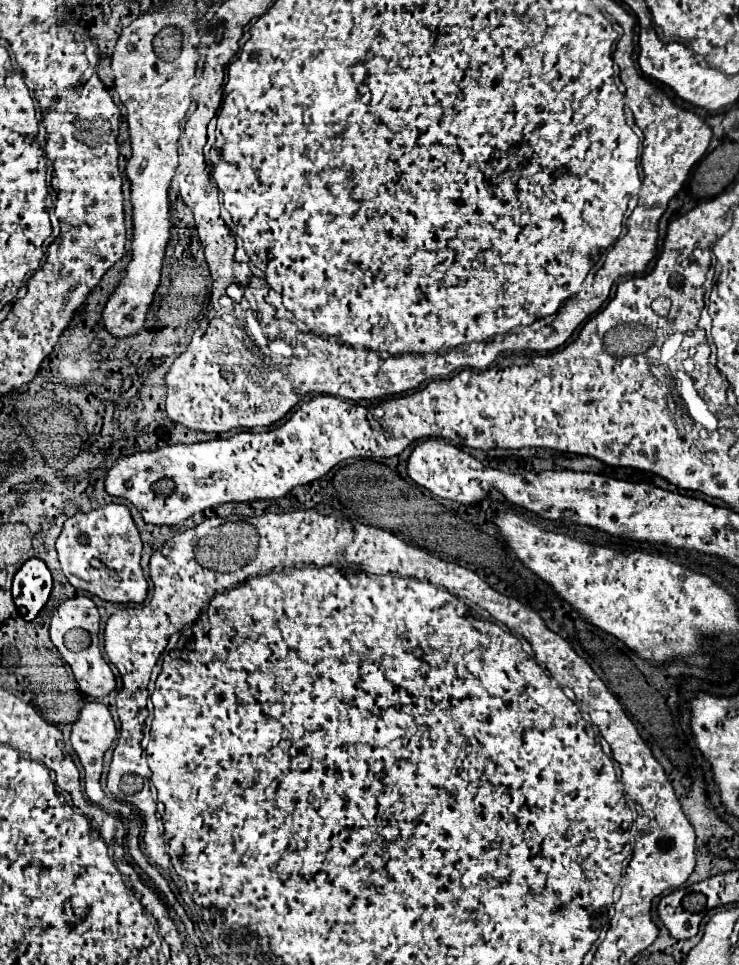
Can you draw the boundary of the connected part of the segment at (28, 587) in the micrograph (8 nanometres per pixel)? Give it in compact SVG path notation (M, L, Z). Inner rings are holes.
M28 559L14 575L12 595L20 615L30 621L46 605L52 591L52 575L44 561Z

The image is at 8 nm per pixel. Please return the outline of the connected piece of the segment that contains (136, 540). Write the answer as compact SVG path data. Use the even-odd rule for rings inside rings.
M108 503L90 513L72 515L64 523L56 549L62 571L72 587L90 591L112 603L142 603L146 599L148 583L140 567L142 541L126 505Z

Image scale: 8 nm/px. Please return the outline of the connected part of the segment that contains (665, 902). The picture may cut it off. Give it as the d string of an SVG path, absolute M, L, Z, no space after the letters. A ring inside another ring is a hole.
M676 889L672 893L668 893L666 897L660 899L658 903L658 917L662 919L664 927L670 931L670 935L674 939L690 939L698 933L698 923L702 919L704 911L698 913L688 913L684 909L684 895L688 891L686 889Z

